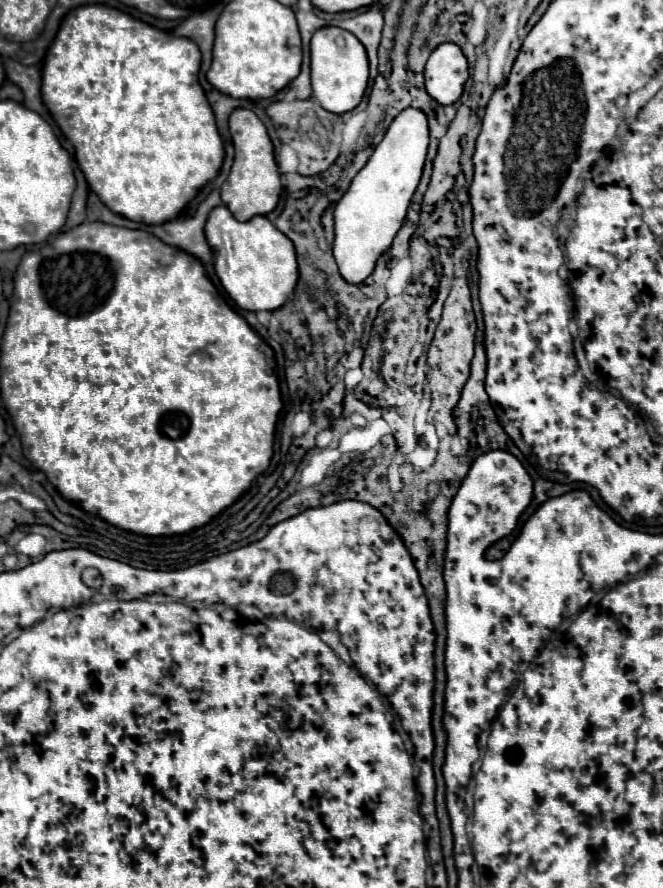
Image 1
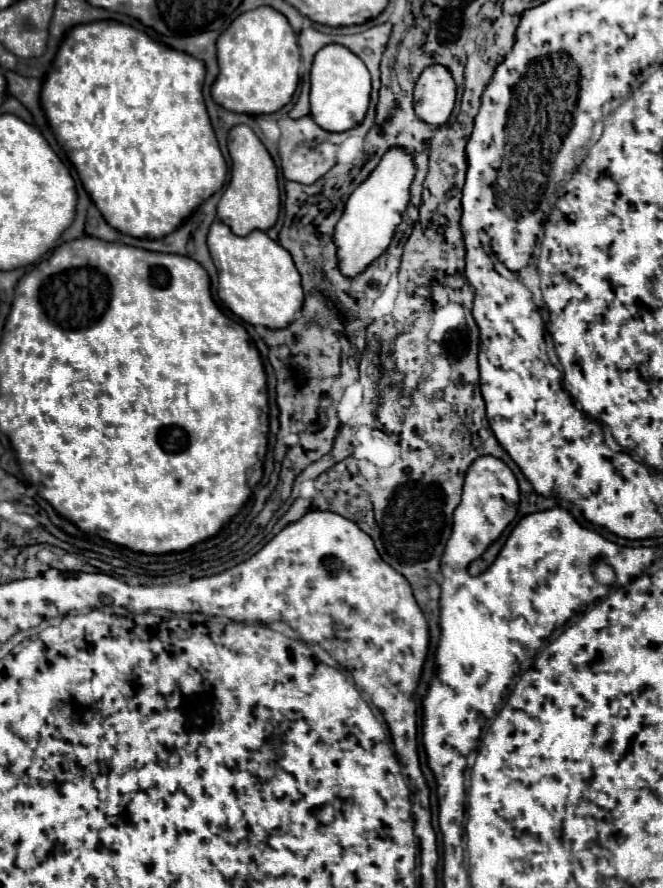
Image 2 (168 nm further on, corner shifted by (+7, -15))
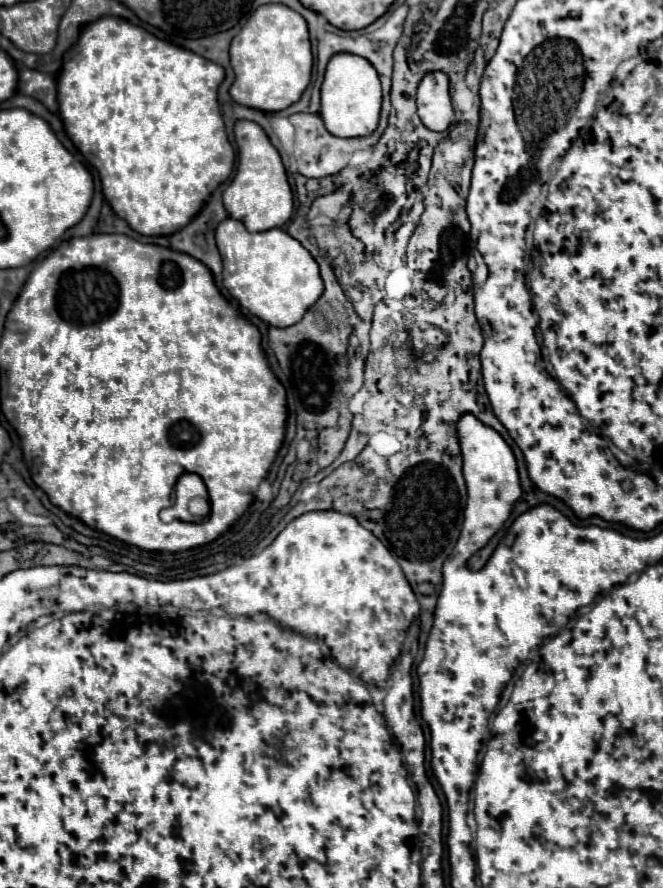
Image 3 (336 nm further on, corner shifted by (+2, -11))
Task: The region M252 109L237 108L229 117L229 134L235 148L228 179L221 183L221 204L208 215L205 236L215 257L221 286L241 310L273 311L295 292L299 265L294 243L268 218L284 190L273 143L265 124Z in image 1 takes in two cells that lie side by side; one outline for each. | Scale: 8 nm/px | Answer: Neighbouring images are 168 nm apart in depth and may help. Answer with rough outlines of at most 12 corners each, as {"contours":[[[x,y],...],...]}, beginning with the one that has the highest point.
{"contours":[[[252,109],[229,117],[235,148],[221,203],[239,222],[284,190],[273,143]],[[221,203],[205,225],[237,307],[281,308],[299,280],[294,243]]]}

